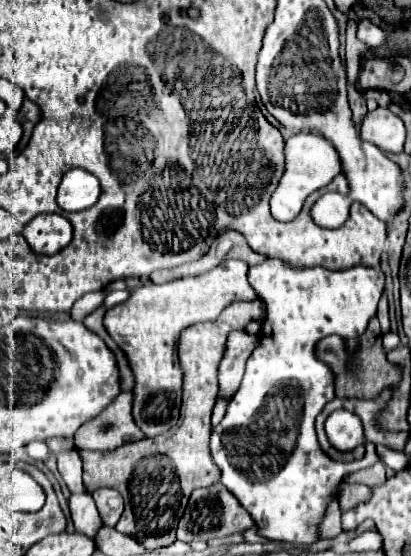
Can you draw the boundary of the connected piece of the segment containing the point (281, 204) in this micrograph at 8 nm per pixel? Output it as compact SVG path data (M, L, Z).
M300 132L294 138L286 140L286 174L280 180L280 186L276 188L276 192L272 194L272 202L270 202L272 216L276 220L294 220L300 214L304 200L312 192L332 182L332 176L336 176L338 170L340 170L338 152L324 136Z

